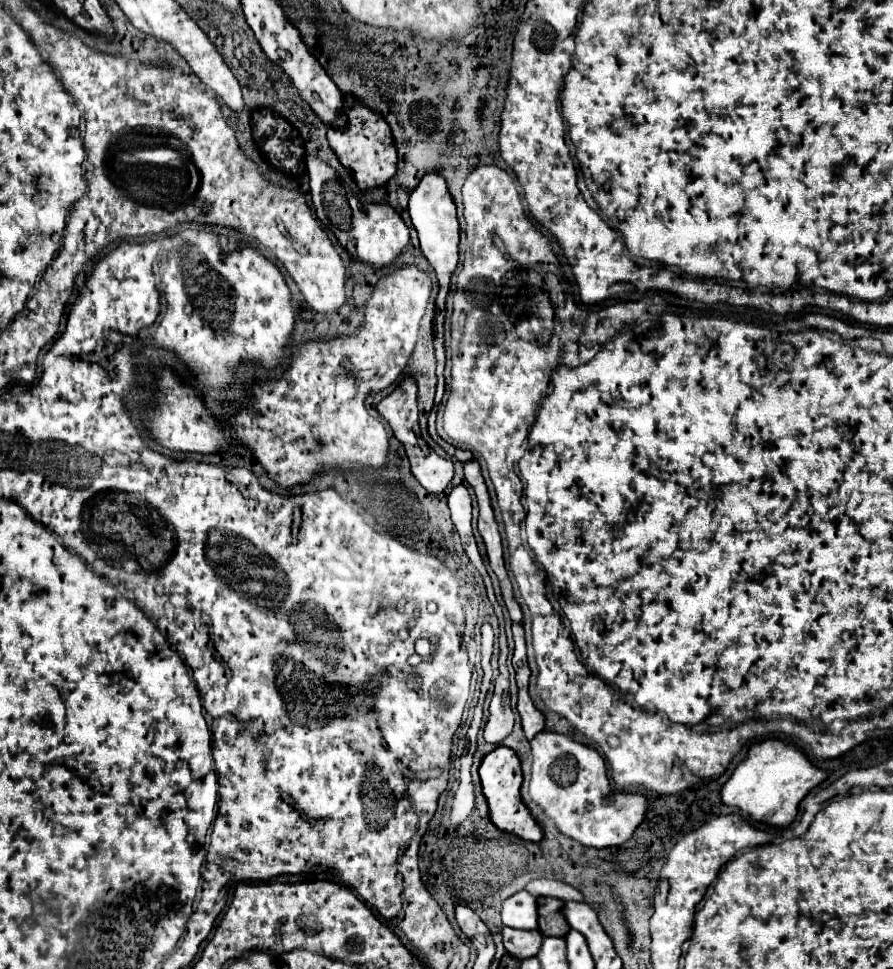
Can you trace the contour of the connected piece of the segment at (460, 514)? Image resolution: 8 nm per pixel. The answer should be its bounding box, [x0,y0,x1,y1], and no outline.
[449,486,493,598]

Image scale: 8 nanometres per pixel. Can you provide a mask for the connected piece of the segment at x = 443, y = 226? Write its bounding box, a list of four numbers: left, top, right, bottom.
[409,174,459,292]

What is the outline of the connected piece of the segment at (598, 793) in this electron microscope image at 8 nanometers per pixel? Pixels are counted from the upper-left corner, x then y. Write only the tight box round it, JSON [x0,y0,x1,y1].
[529,732,649,848]

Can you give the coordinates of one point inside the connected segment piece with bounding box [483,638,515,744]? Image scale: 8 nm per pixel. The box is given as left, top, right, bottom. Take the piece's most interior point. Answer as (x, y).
(500, 723)

